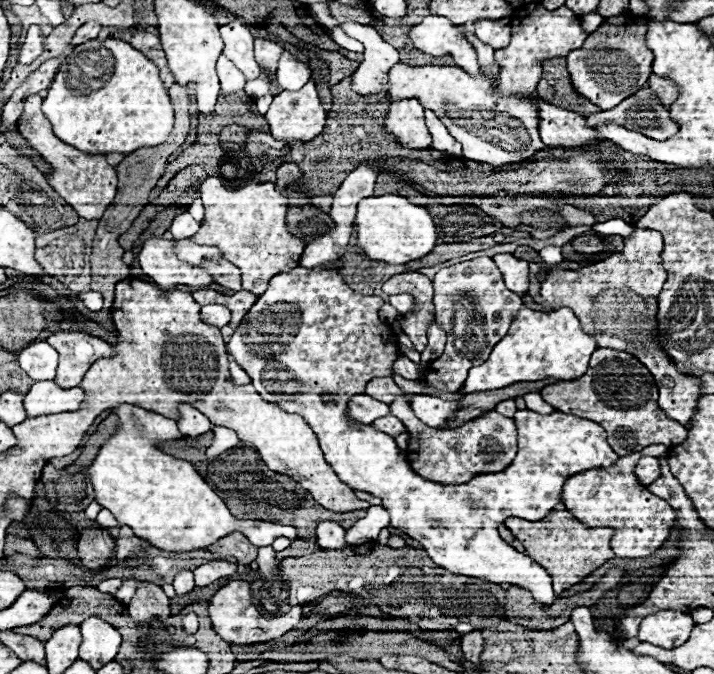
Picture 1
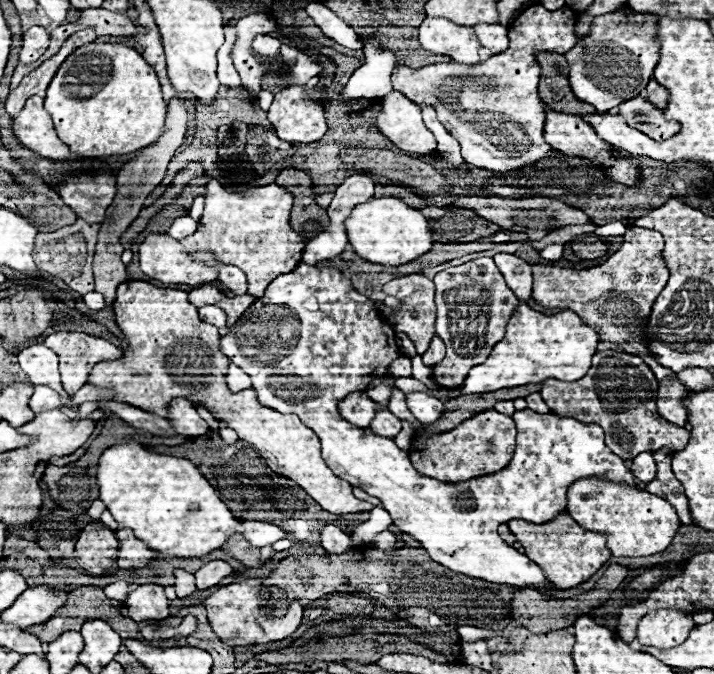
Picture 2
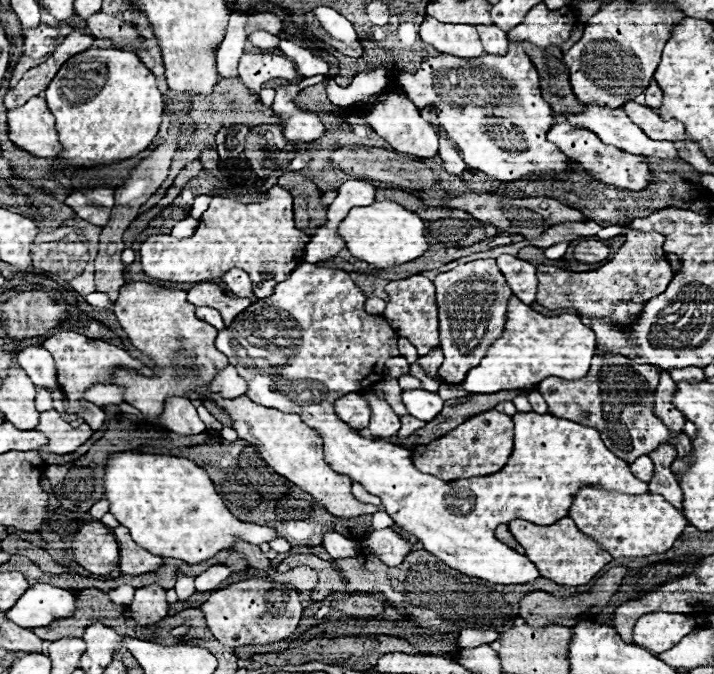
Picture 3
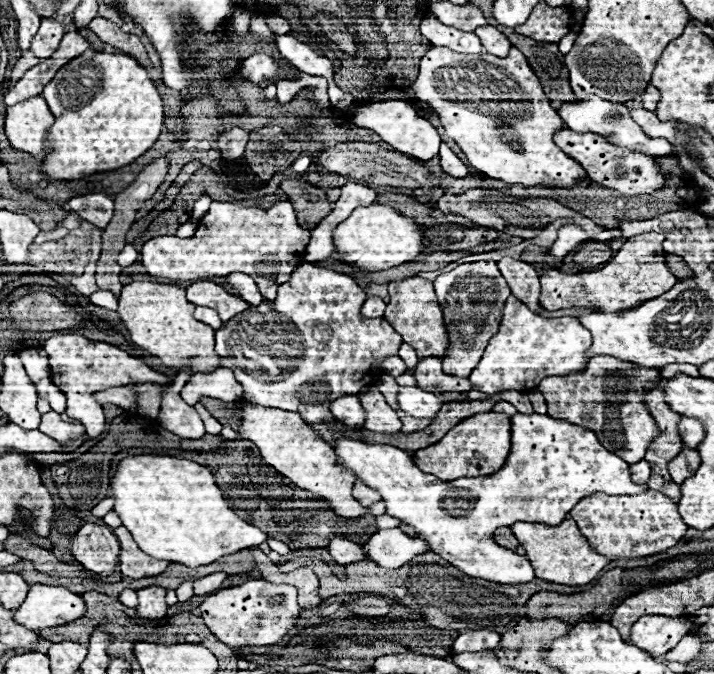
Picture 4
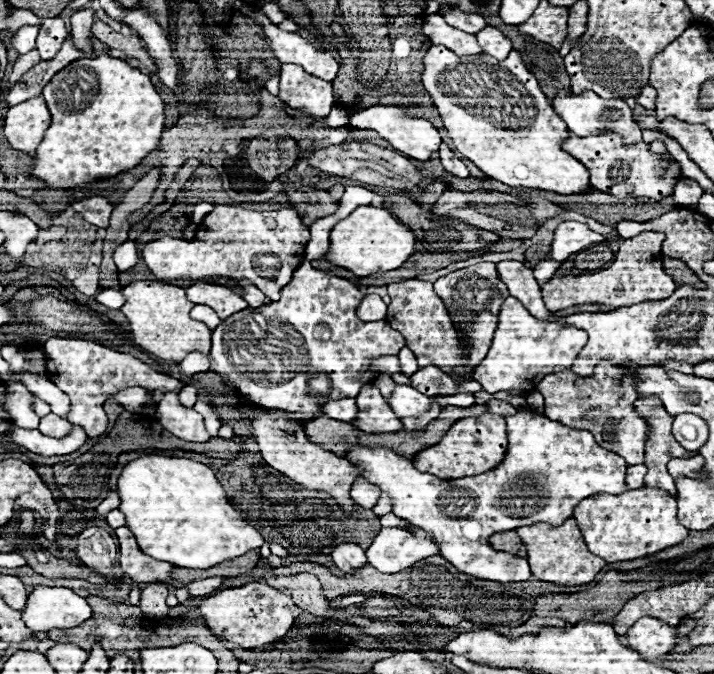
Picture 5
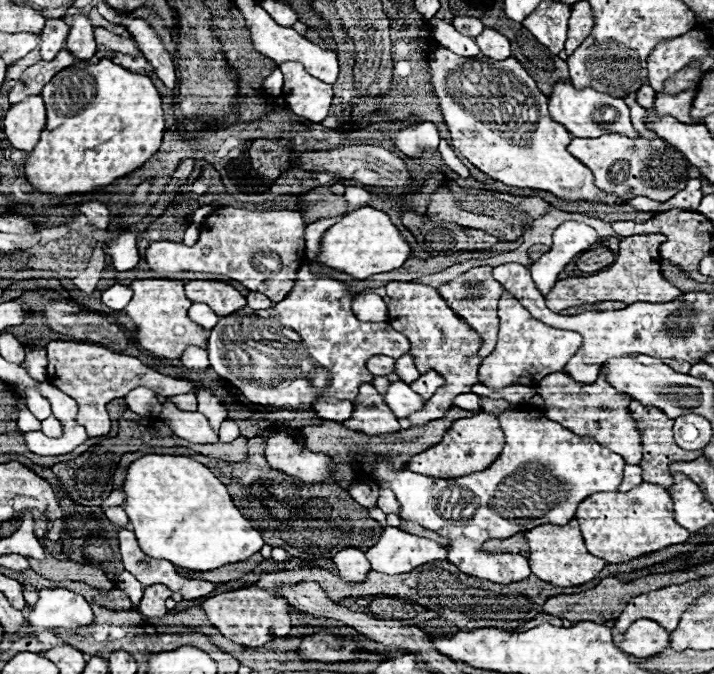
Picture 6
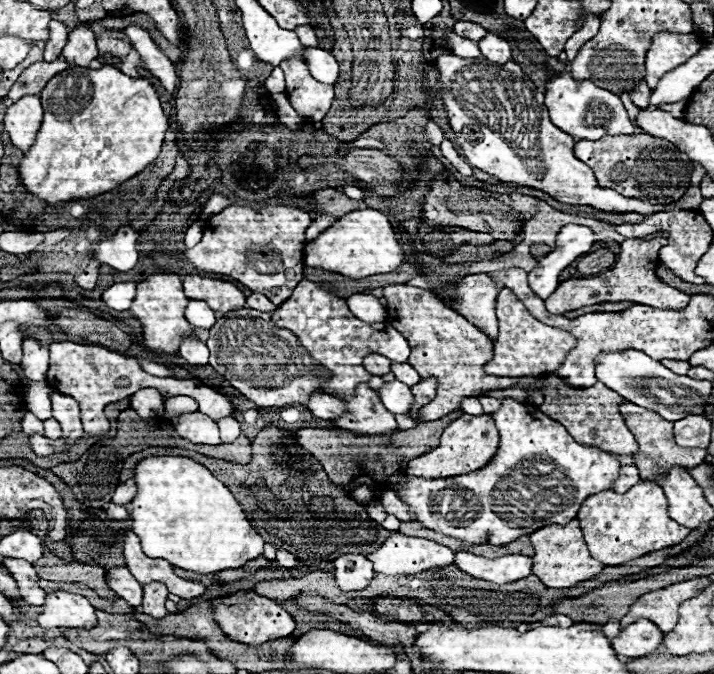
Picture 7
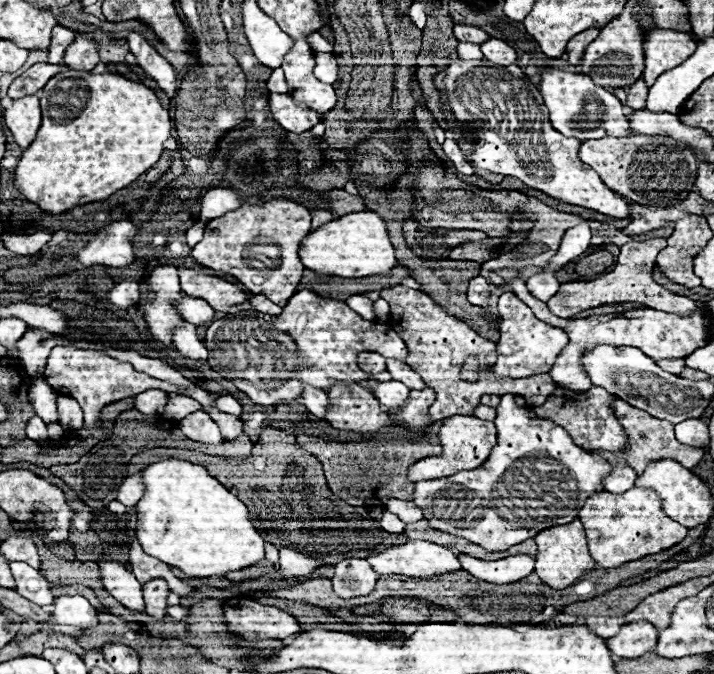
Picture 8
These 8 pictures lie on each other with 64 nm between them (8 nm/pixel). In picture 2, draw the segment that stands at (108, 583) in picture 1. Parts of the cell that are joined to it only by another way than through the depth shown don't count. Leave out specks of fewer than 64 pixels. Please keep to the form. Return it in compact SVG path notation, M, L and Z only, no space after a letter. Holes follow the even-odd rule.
M116 582L116 584L108 584L104 586L104 592L106 596L114 598L114 600L126 600L128 598L128 584L126 582Z

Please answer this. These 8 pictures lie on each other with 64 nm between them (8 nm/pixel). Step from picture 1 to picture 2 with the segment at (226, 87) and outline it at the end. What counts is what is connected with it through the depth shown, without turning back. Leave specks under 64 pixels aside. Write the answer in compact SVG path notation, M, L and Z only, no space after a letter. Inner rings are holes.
M232 18L226 24L226 42L218 50L218 78L222 84L228 88L238 88L240 86L240 76L232 64L232 48L234 48L234 26L238 24L240 18Z

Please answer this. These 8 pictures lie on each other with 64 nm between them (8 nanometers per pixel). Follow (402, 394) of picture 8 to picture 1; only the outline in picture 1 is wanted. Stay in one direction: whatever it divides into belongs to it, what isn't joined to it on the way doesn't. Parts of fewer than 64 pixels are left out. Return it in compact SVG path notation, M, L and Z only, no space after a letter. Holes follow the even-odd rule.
M416 394L412 396L410 406L416 418L420 418L424 424L432 428L442 428L448 416L458 408L458 402L448 402L448 400L440 400L426 394Z

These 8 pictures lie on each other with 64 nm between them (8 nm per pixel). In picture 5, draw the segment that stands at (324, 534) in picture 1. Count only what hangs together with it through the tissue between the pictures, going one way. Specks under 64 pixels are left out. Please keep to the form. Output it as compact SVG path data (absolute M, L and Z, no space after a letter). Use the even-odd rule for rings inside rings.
M338 544L332 550L332 558L344 574L352 574L366 564L366 554L358 544Z

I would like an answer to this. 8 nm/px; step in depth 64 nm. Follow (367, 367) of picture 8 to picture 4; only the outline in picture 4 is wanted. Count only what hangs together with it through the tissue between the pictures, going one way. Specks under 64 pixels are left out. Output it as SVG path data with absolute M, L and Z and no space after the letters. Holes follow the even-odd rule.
M386 356L386 360L382 360L382 370L390 372L390 376L400 376L406 372L406 366L402 362L402 358L398 356Z

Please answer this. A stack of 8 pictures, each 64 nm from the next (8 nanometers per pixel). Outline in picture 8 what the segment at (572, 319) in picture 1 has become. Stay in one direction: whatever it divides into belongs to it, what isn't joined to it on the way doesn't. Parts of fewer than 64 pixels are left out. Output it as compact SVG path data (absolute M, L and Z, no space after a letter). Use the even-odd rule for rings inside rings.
M504 292L498 300L500 312L500 342L496 346L498 360L494 364L494 372L504 378L528 378L536 374L546 374L556 362L556 356L568 344L568 336L564 330L554 328L542 320L538 320L526 304L522 304L512 292Z

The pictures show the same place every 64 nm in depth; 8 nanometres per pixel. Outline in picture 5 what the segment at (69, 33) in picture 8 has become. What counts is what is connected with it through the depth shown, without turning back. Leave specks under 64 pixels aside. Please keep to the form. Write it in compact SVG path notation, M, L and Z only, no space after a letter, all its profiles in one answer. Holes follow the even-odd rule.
M44 18L38 40L36 40L36 50L40 52L42 60L54 58L58 48L66 40L66 36L68 36L68 30L66 30L62 18Z

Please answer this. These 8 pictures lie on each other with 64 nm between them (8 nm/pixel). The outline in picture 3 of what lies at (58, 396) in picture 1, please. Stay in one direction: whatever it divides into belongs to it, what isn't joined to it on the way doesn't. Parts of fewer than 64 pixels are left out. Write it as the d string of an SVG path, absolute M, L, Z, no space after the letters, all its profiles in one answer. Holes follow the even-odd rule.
M116 384L110 386L94 386L90 390L84 392L84 398L88 402L94 402L98 406L106 406L106 404L124 404L122 402L122 388L118 388ZM38 388L38 394L36 394L36 410L38 410L38 412L52 410L52 398L50 398L50 392L44 390L44 388Z

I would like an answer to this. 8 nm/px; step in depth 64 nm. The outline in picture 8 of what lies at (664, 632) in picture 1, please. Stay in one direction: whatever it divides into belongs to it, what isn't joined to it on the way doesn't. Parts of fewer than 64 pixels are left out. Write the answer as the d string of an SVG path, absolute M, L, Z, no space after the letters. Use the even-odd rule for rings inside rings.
M630 622L620 628L620 632L606 640L606 646L614 656L638 658L656 648L658 630L648 622Z

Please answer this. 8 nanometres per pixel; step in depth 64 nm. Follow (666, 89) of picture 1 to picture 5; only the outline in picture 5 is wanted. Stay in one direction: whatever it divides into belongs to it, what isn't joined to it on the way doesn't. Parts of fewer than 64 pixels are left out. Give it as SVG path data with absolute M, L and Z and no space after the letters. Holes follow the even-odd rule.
M646 86L646 88L640 92L640 96L638 96L636 100L638 100L640 106L652 110L652 108L654 108L654 102L656 102L656 90L654 90L652 86Z

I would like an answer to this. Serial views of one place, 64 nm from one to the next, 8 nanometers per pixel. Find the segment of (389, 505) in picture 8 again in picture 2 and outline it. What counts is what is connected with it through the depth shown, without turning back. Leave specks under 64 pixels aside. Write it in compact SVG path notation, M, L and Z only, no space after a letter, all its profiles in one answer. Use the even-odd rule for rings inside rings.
M132 280L124 282L118 286L118 296L114 302L114 312L116 312L116 322L120 330L124 332L128 340L128 350L124 352L122 360L112 360L112 362L102 362L94 366L94 372L90 374L90 384L100 386L100 388L112 388L114 390L114 402L126 402L134 408L166 416L168 412L168 402L174 398L188 398L194 404L202 404L208 412L212 412L214 418L222 422L222 426L232 428L238 432L240 440L250 442L256 446L260 456L266 460L266 464L280 476L294 480L300 488L304 488L326 512L330 514L356 514L356 512L370 512L374 506L368 502L362 502L354 498L352 486L346 484L346 480L338 480L334 472L324 464L320 456L320 440L318 436L306 428L296 414L282 414L272 408L260 406L256 400L256 394L252 388L232 394L224 382L226 370L228 370L228 358L220 352L218 342L220 334L218 328L202 322L198 318L198 310L194 304L188 302L188 292L184 290L174 290L174 288L156 288L148 282Z

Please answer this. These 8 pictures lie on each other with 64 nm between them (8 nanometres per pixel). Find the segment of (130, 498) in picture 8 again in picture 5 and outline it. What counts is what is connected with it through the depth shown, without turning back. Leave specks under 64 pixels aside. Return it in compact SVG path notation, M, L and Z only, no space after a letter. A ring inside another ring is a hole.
M114 492L114 494L110 494L106 500L102 500L102 504L100 504L96 510L98 510L100 516L106 516L106 512L118 508L118 504L120 504L120 496Z

